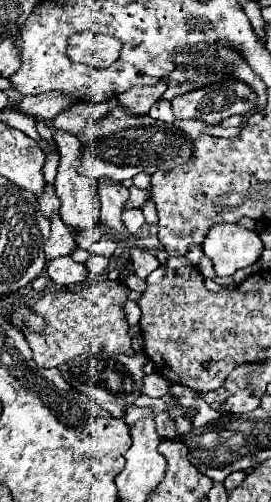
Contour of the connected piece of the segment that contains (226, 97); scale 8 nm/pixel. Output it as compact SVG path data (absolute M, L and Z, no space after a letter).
M219 84L219 88L199 88L187 96L179 96L171 102L177 118L203 120L205 124L217 126L233 114L255 112L253 92L243 84Z

